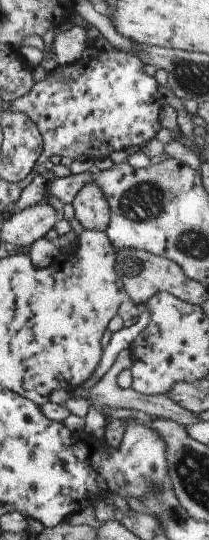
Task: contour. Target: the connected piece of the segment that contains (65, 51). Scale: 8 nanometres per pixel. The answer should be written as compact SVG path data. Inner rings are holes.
M74 24L70 31L54 36L52 46L60 65L69 65L81 59L82 51L91 44L86 33L82 27Z

